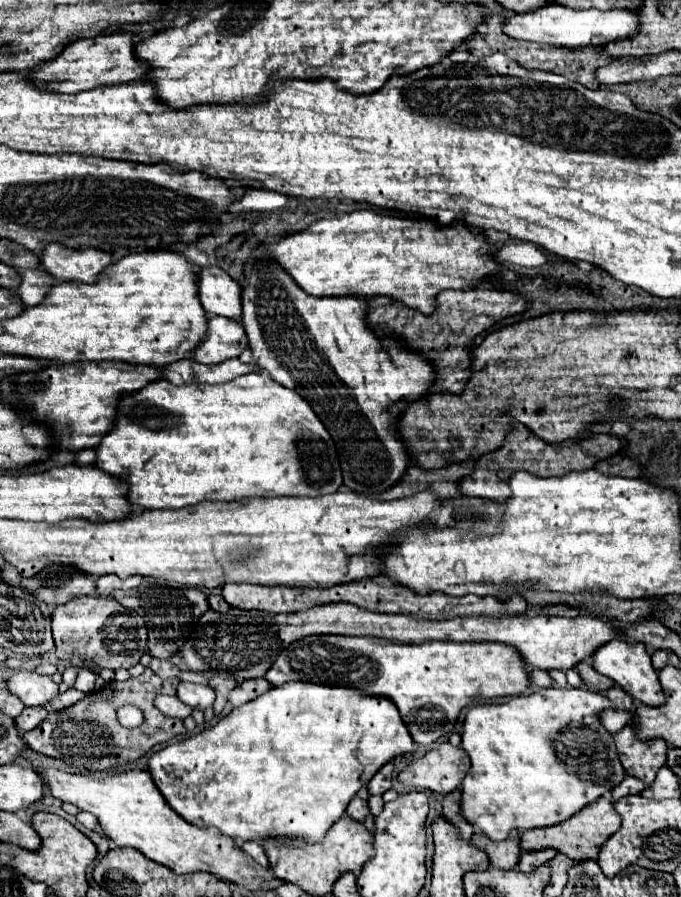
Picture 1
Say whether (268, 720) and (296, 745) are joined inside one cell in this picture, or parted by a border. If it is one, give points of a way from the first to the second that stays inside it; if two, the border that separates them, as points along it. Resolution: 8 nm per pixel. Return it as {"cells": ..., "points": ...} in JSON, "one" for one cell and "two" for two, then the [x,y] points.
{"cells":"one","points":[[284,731]]}

